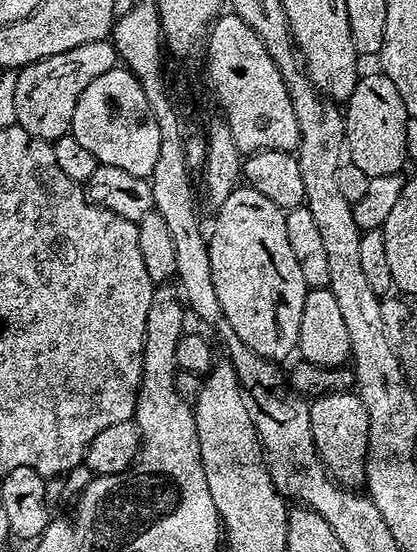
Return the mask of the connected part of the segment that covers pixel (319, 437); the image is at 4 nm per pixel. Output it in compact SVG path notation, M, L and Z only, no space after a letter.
M355 392L328 393L309 404L310 431L325 469L339 485L360 487L365 484L364 464L368 458L368 416L362 399Z

